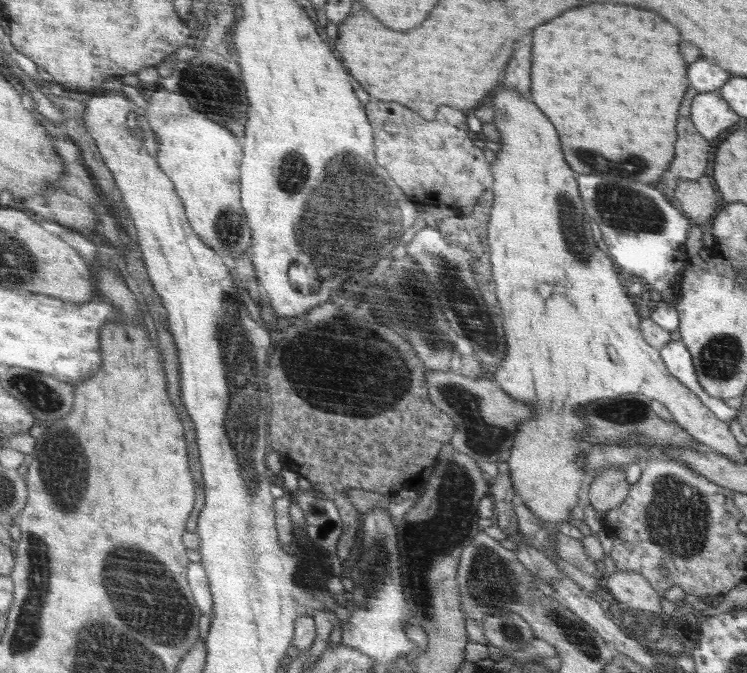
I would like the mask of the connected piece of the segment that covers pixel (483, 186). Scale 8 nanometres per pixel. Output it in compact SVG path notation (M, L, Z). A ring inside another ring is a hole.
M370 100L366 104L366 112L370 112L370 124L373 124L374 156L375 161L385 168L393 181L402 189L406 198L413 202L426 202L426 204L451 205L457 209L464 206L473 207L485 191L493 186L492 164L486 160L486 152L474 144L474 140L481 135L470 131L468 112L462 113L460 109L438 107L434 120L426 120L420 113L414 112L406 105L398 102Z

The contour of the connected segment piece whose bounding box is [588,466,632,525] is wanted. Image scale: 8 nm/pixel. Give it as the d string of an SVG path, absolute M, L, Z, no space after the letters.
M615 466L615 468L605 468L590 485L588 492L590 504L597 513L602 516L601 522L604 525L604 517L609 510L618 508L626 499L630 490L630 483L626 481L624 468Z

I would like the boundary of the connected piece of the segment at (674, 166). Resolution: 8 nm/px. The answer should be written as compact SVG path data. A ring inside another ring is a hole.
M678 120L677 157L669 166L670 172L679 179L700 179L708 170L708 154L710 146L693 121Z

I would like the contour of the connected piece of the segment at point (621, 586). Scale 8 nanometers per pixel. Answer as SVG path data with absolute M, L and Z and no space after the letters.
M617 570L610 576L602 577L602 585L622 604L624 610L641 609L660 614L661 593L651 587L651 584L633 570Z

